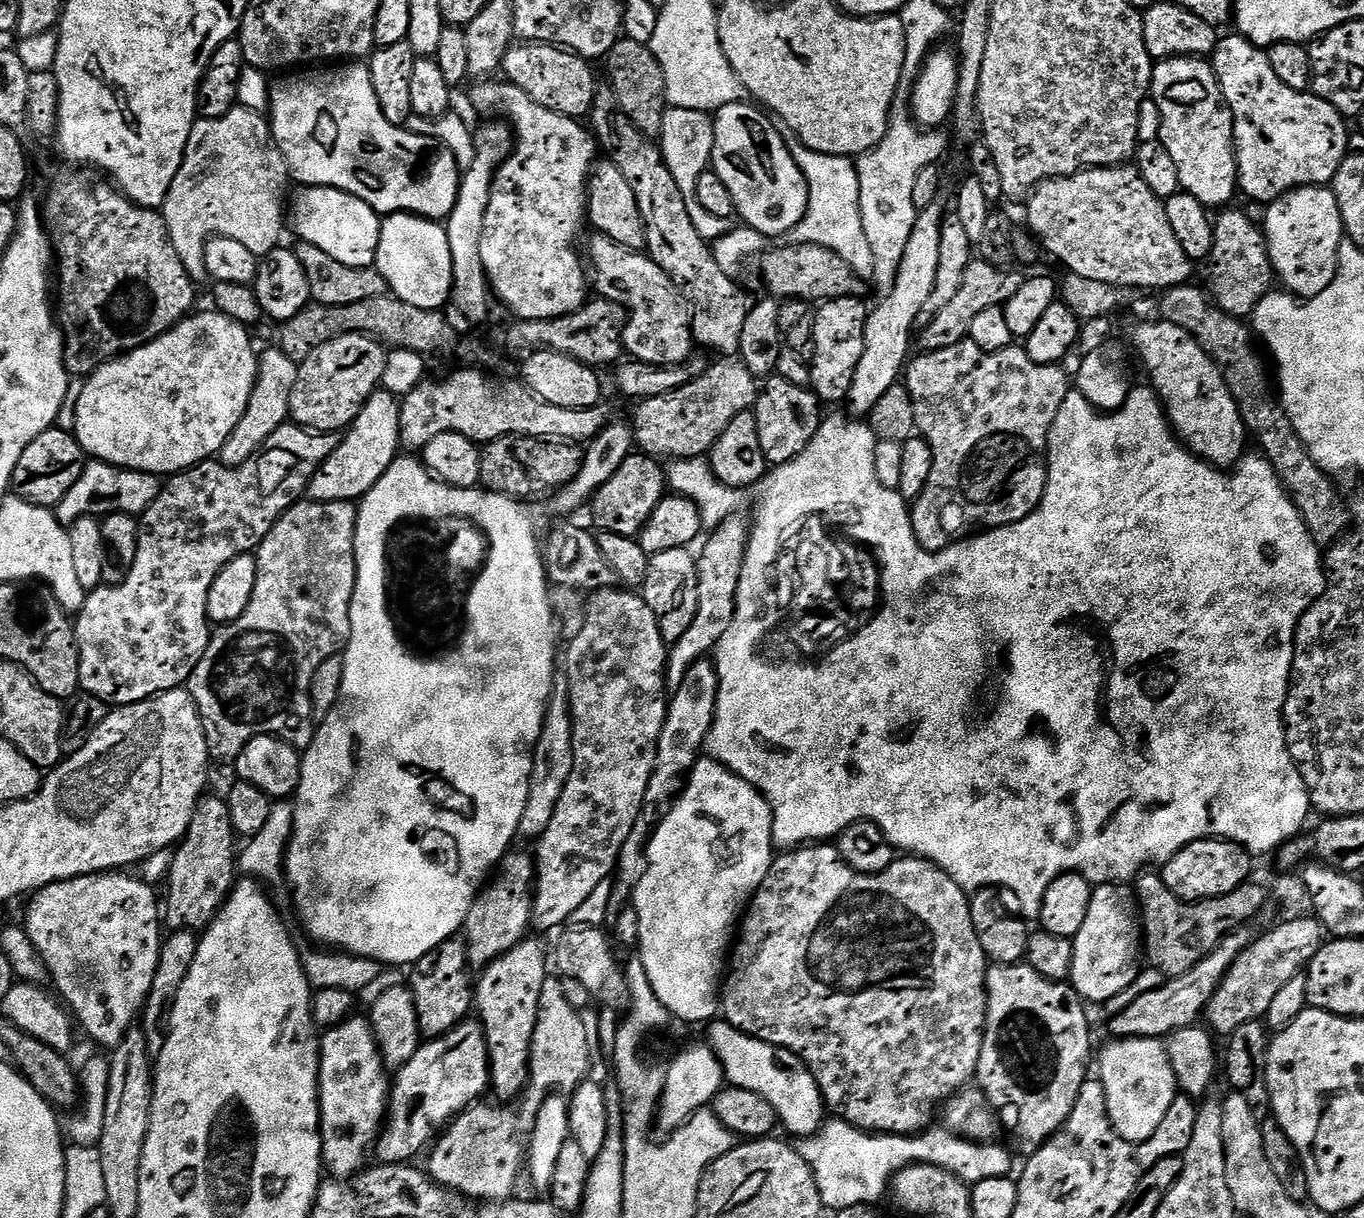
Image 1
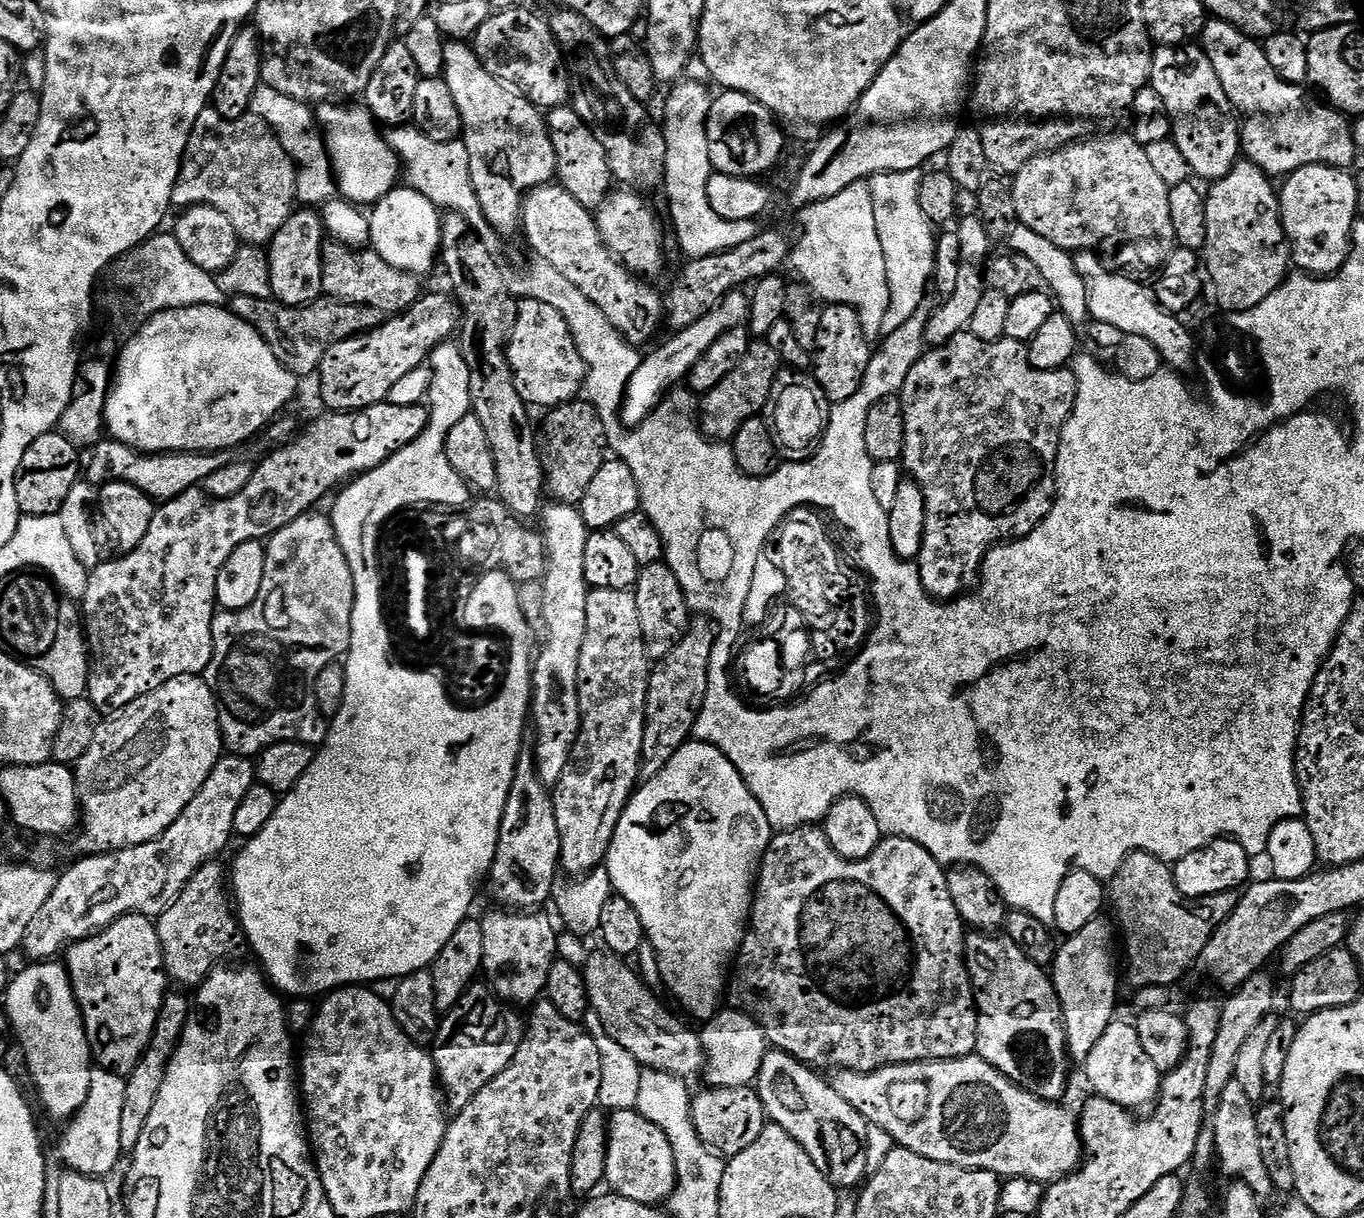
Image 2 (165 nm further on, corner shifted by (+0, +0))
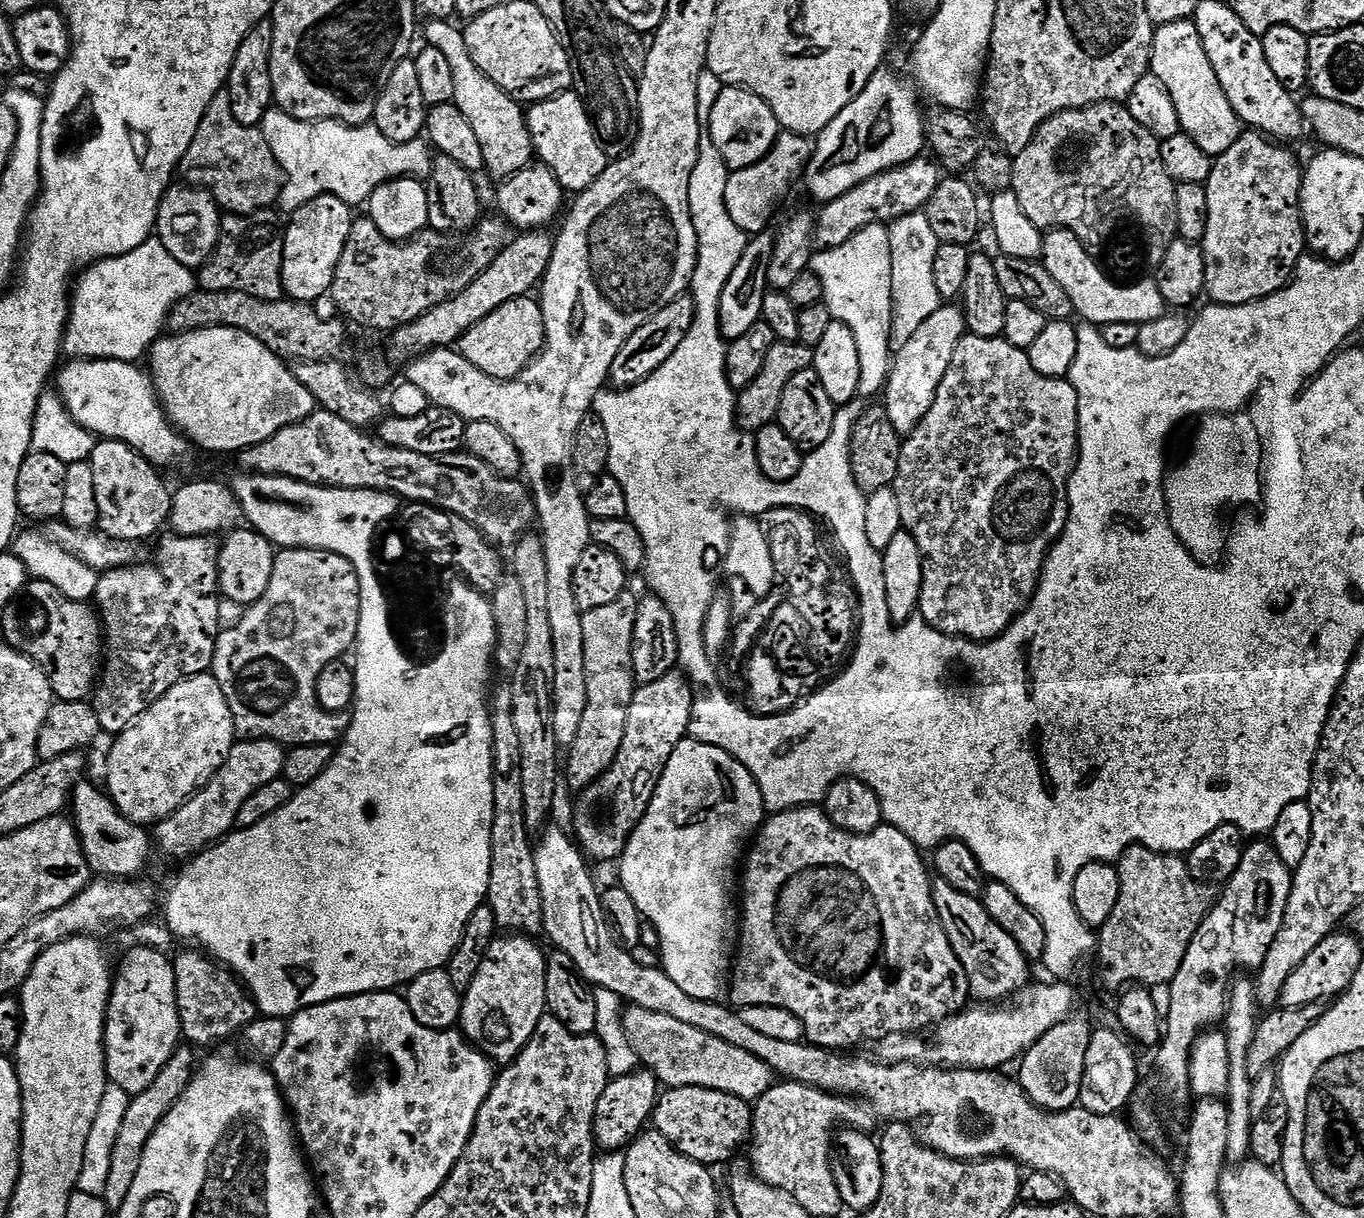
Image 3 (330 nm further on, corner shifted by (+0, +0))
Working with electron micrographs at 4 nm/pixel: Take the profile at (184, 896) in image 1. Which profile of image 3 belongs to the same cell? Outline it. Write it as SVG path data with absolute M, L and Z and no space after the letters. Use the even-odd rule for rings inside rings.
M184 950L188 952L180 952L177 956L174 956L172 960L172 969L174 970L174 986L176 987L176 1001L178 1002L178 1018L180 1019L180 1030L183 1039L187 1043L195 1046L197 1049L208 1048L204 1050L212 1050L220 1044L223 1040L228 1040L231 1036L239 1037L246 1026L250 1026L250 1022L254 1022L258 1015L258 1009L256 1007L256 1002L252 998L251 992L248 991L247 987L231 971L225 970L217 961L213 960L211 956L205 954L200 950Z

